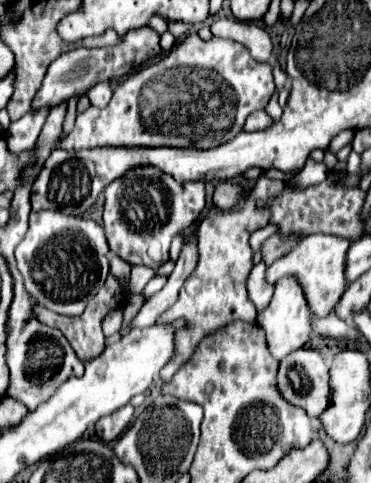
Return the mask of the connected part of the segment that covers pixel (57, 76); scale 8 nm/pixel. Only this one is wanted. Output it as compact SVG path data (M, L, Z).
M150 26L136 28L136 30L128 32L126 36L122 36L122 40L124 42L120 42L118 46L94 48L94 50L78 48L78 50L70 50L68 54L62 54L56 62L50 64L48 74L42 82L42 88L38 90L38 94L32 100L30 112L38 112L40 108L54 108L62 102L68 102L74 96L82 96L84 92L88 92L98 82L112 82L114 78L128 74L132 68L140 66L142 62L158 56L162 52L160 34L154 32Z

